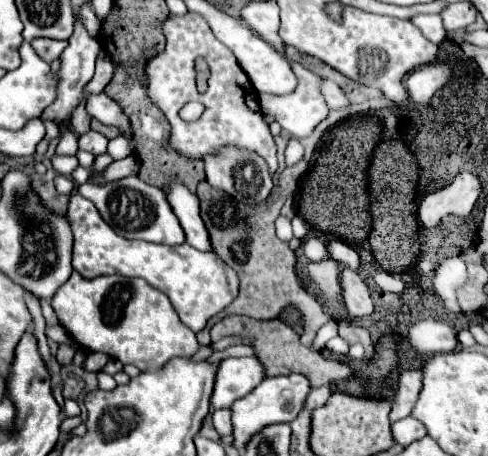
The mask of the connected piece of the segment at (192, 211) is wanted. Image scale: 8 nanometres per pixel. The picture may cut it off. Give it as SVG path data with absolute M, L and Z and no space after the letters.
M169 183L169 187L165 189L165 195L185 231L187 243L199 251L211 251L209 233L199 215L199 199L181 183Z

